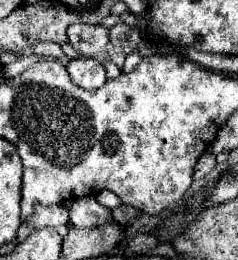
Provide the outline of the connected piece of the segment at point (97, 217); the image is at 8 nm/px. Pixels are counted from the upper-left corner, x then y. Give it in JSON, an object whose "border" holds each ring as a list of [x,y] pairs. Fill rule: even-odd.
{"border":[[[80,197],[70,205],[70,221],[76,227],[96,227],[110,219],[110,209],[100,205],[94,197]]]}

